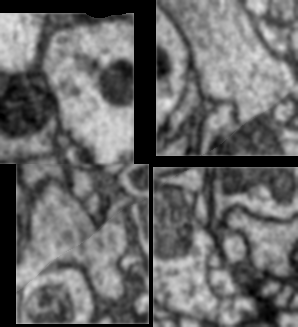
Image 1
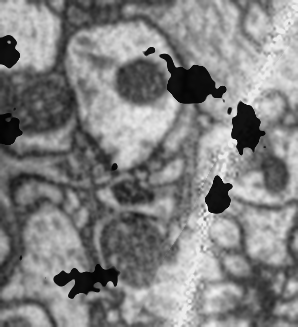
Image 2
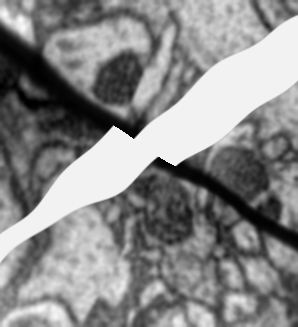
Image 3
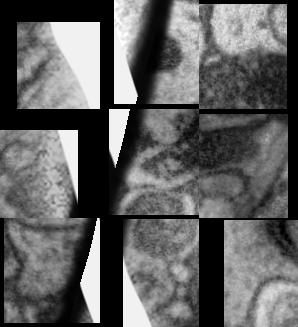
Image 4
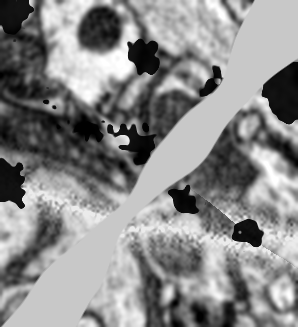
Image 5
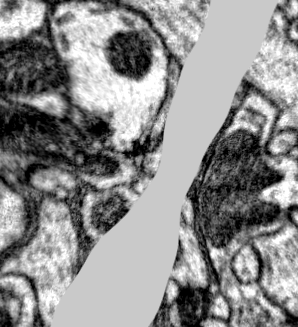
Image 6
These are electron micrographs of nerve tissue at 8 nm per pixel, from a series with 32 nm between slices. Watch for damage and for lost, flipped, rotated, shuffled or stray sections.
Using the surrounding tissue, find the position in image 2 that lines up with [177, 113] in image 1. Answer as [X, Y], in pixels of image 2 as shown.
[173, 131]

